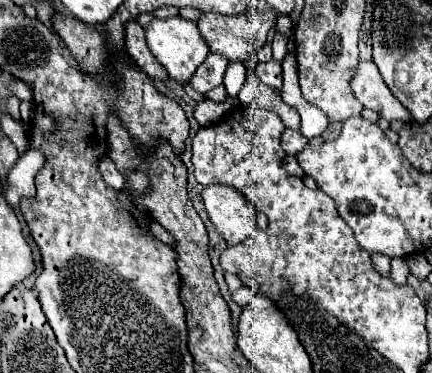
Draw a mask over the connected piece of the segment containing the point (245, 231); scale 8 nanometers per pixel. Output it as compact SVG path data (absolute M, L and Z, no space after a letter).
M210 185L210 187L204 187L202 201L204 201L206 213L208 213L214 229L224 237L224 241L228 245L238 245L246 237L250 237L250 235L254 235L258 231L254 209L244 201L244 197L242 197L242 193L238 189L228 187L228 185Z

